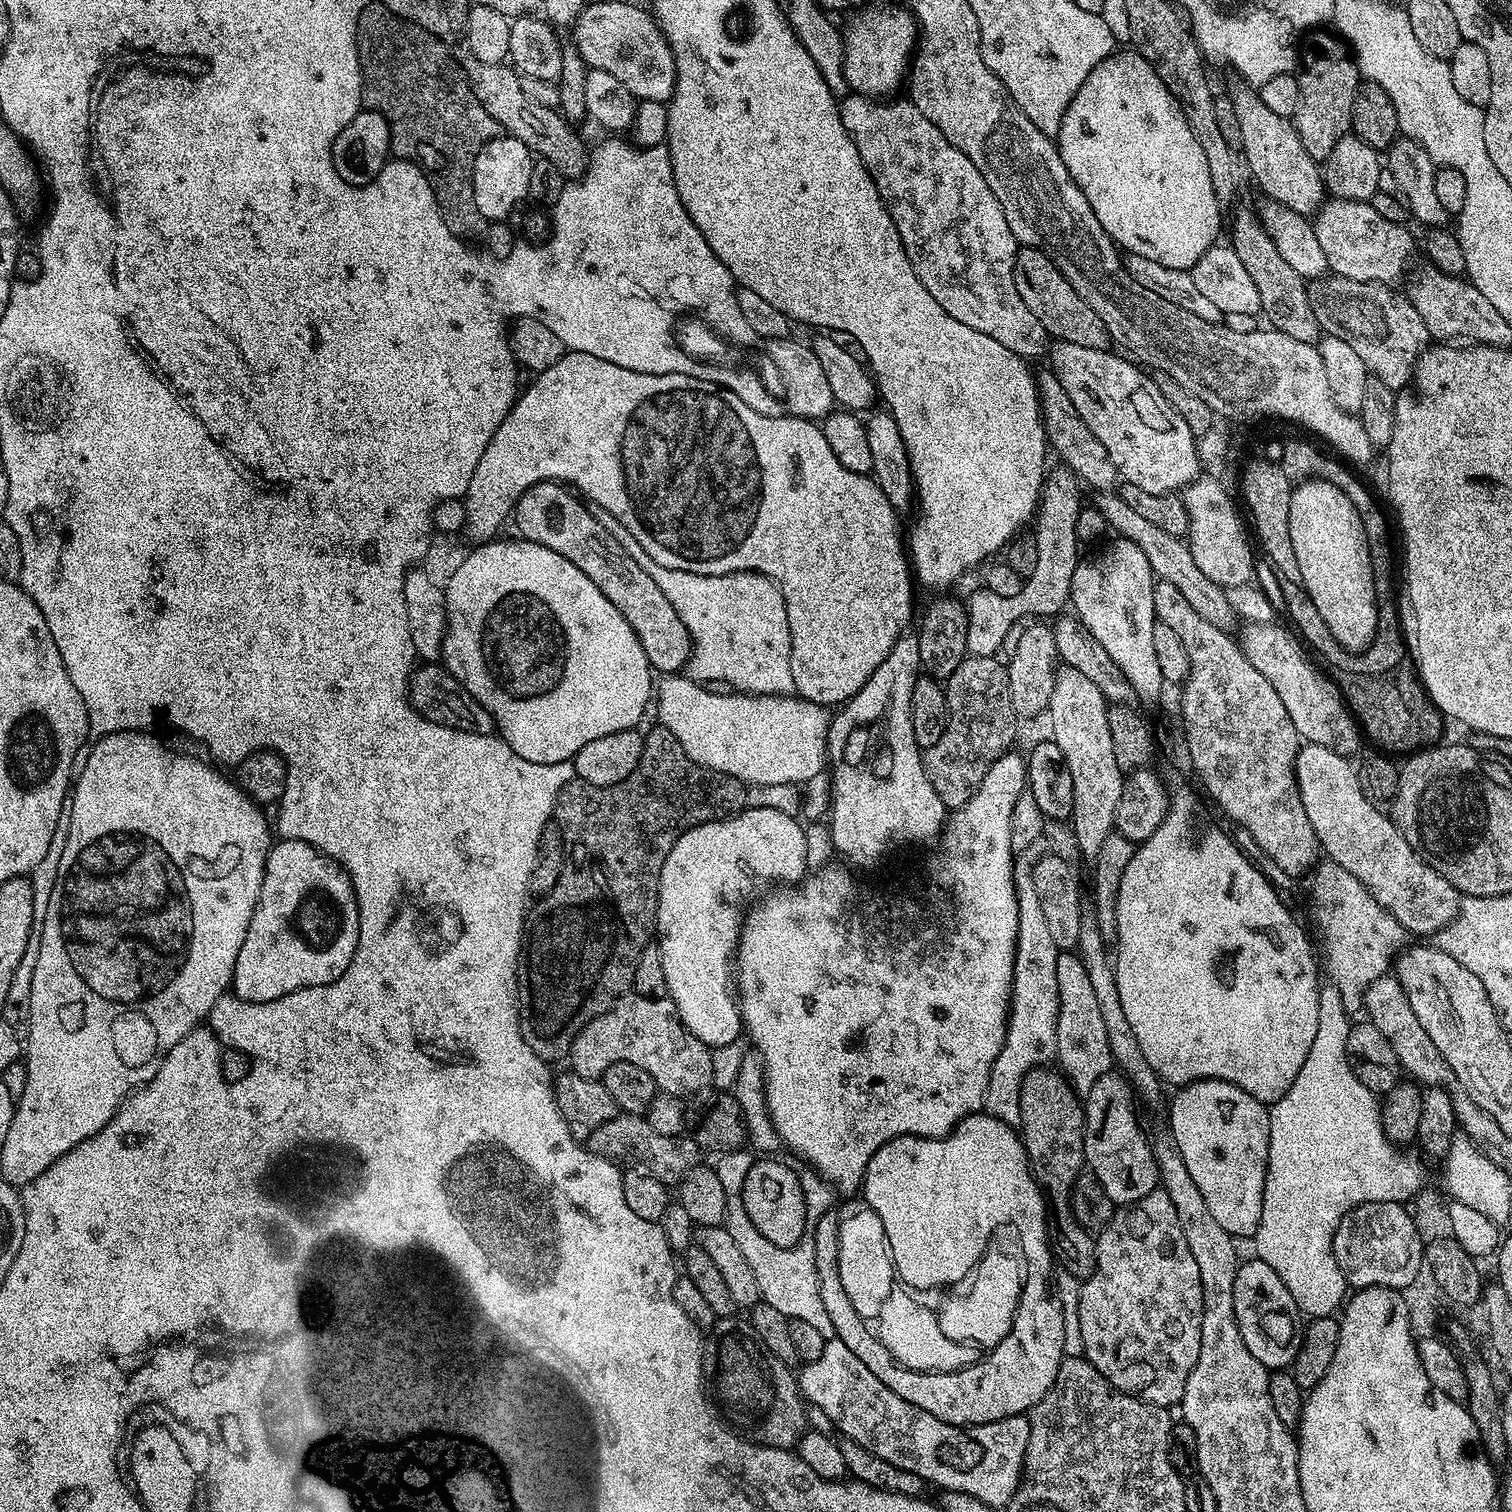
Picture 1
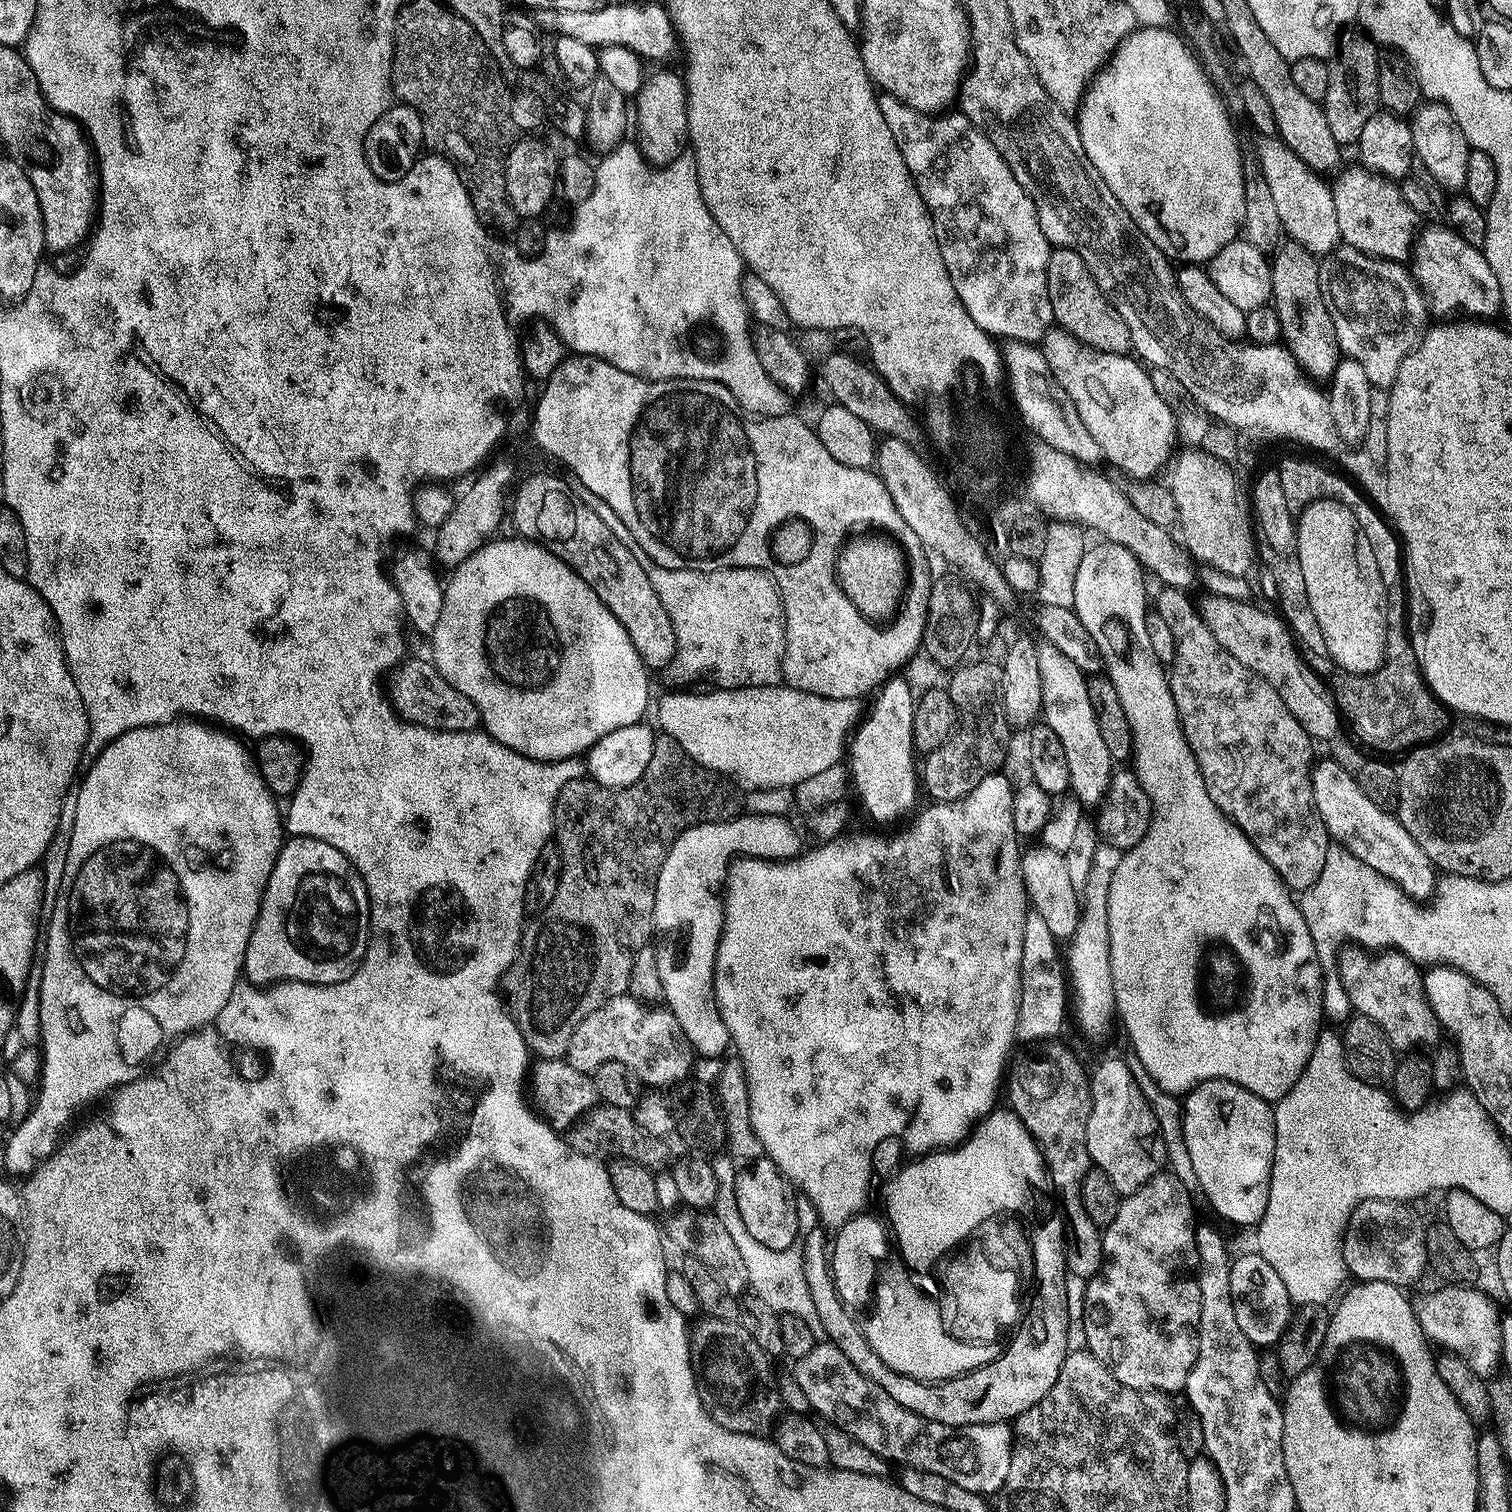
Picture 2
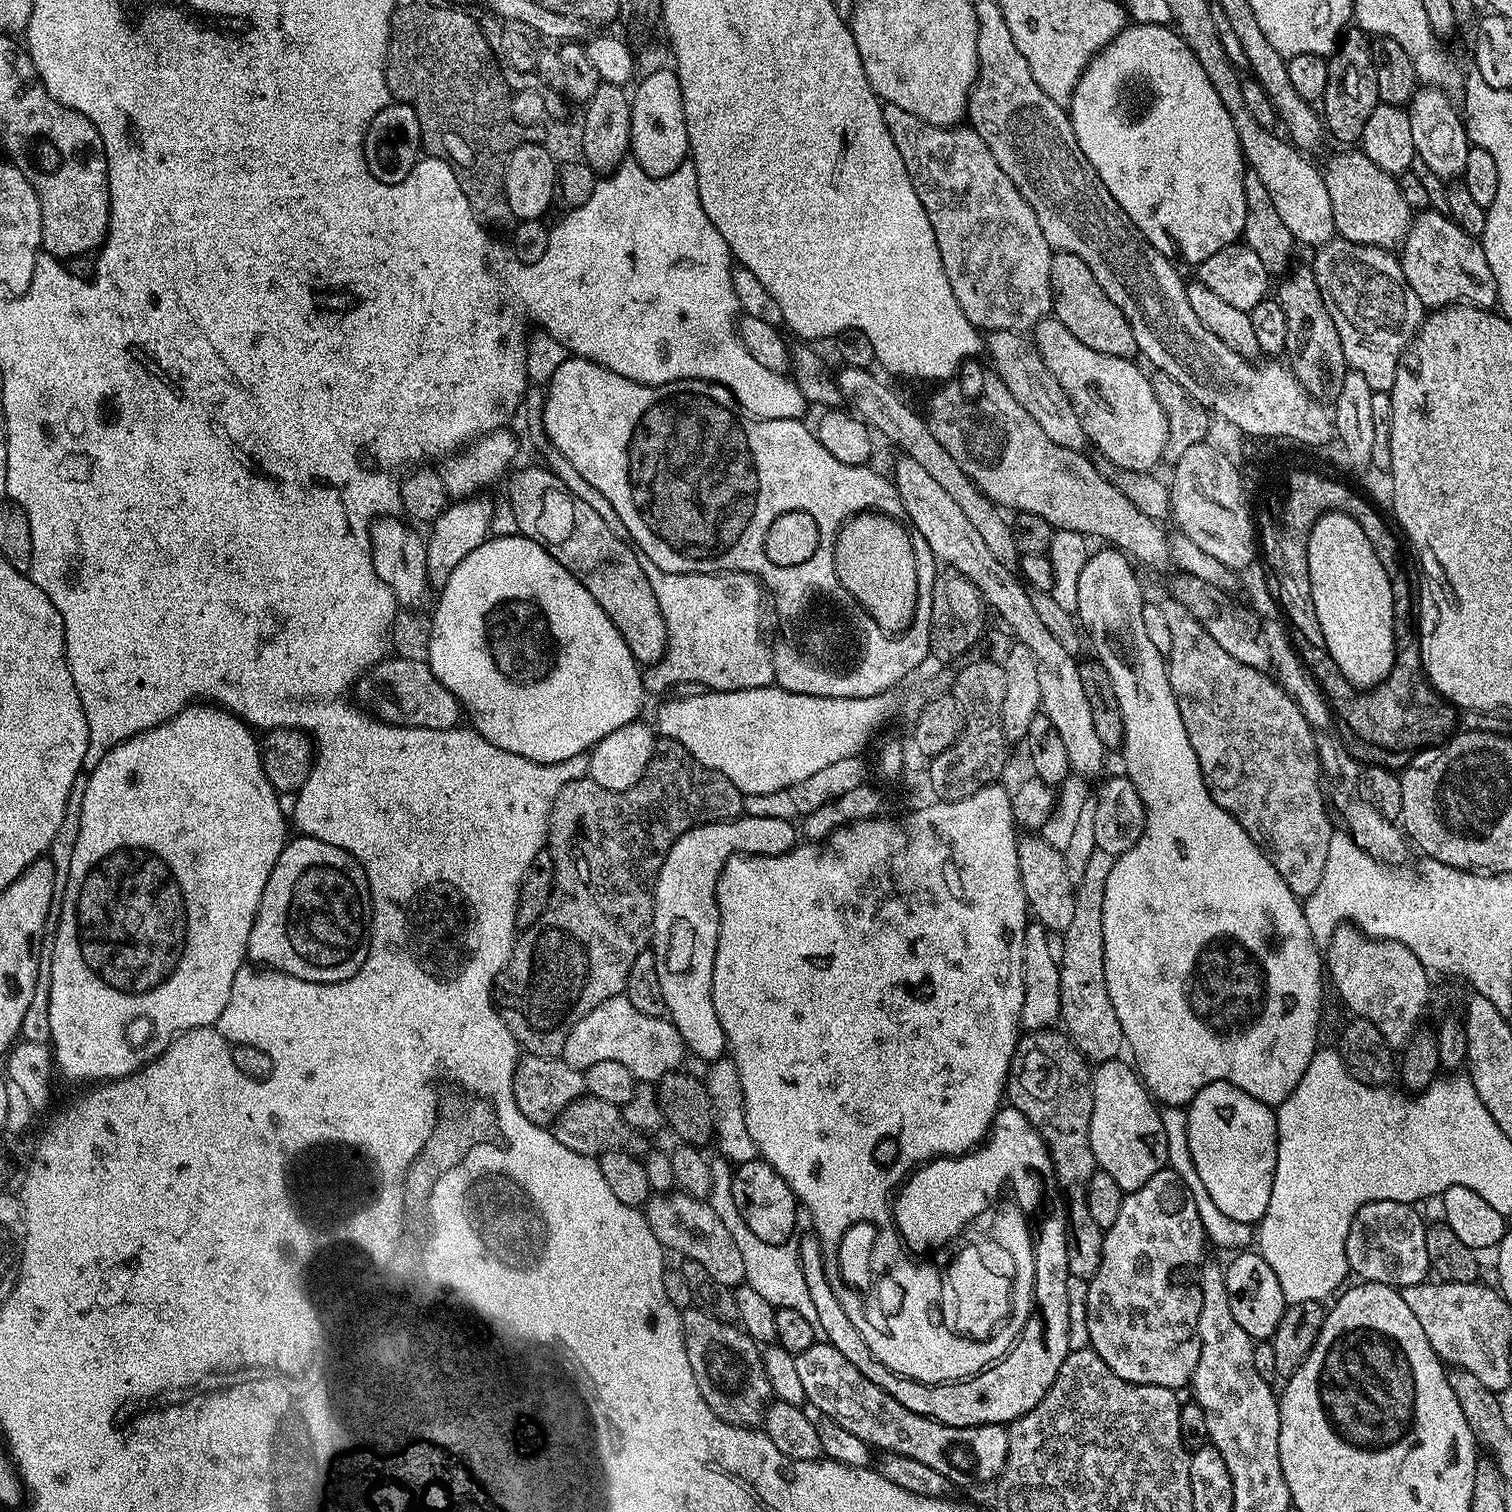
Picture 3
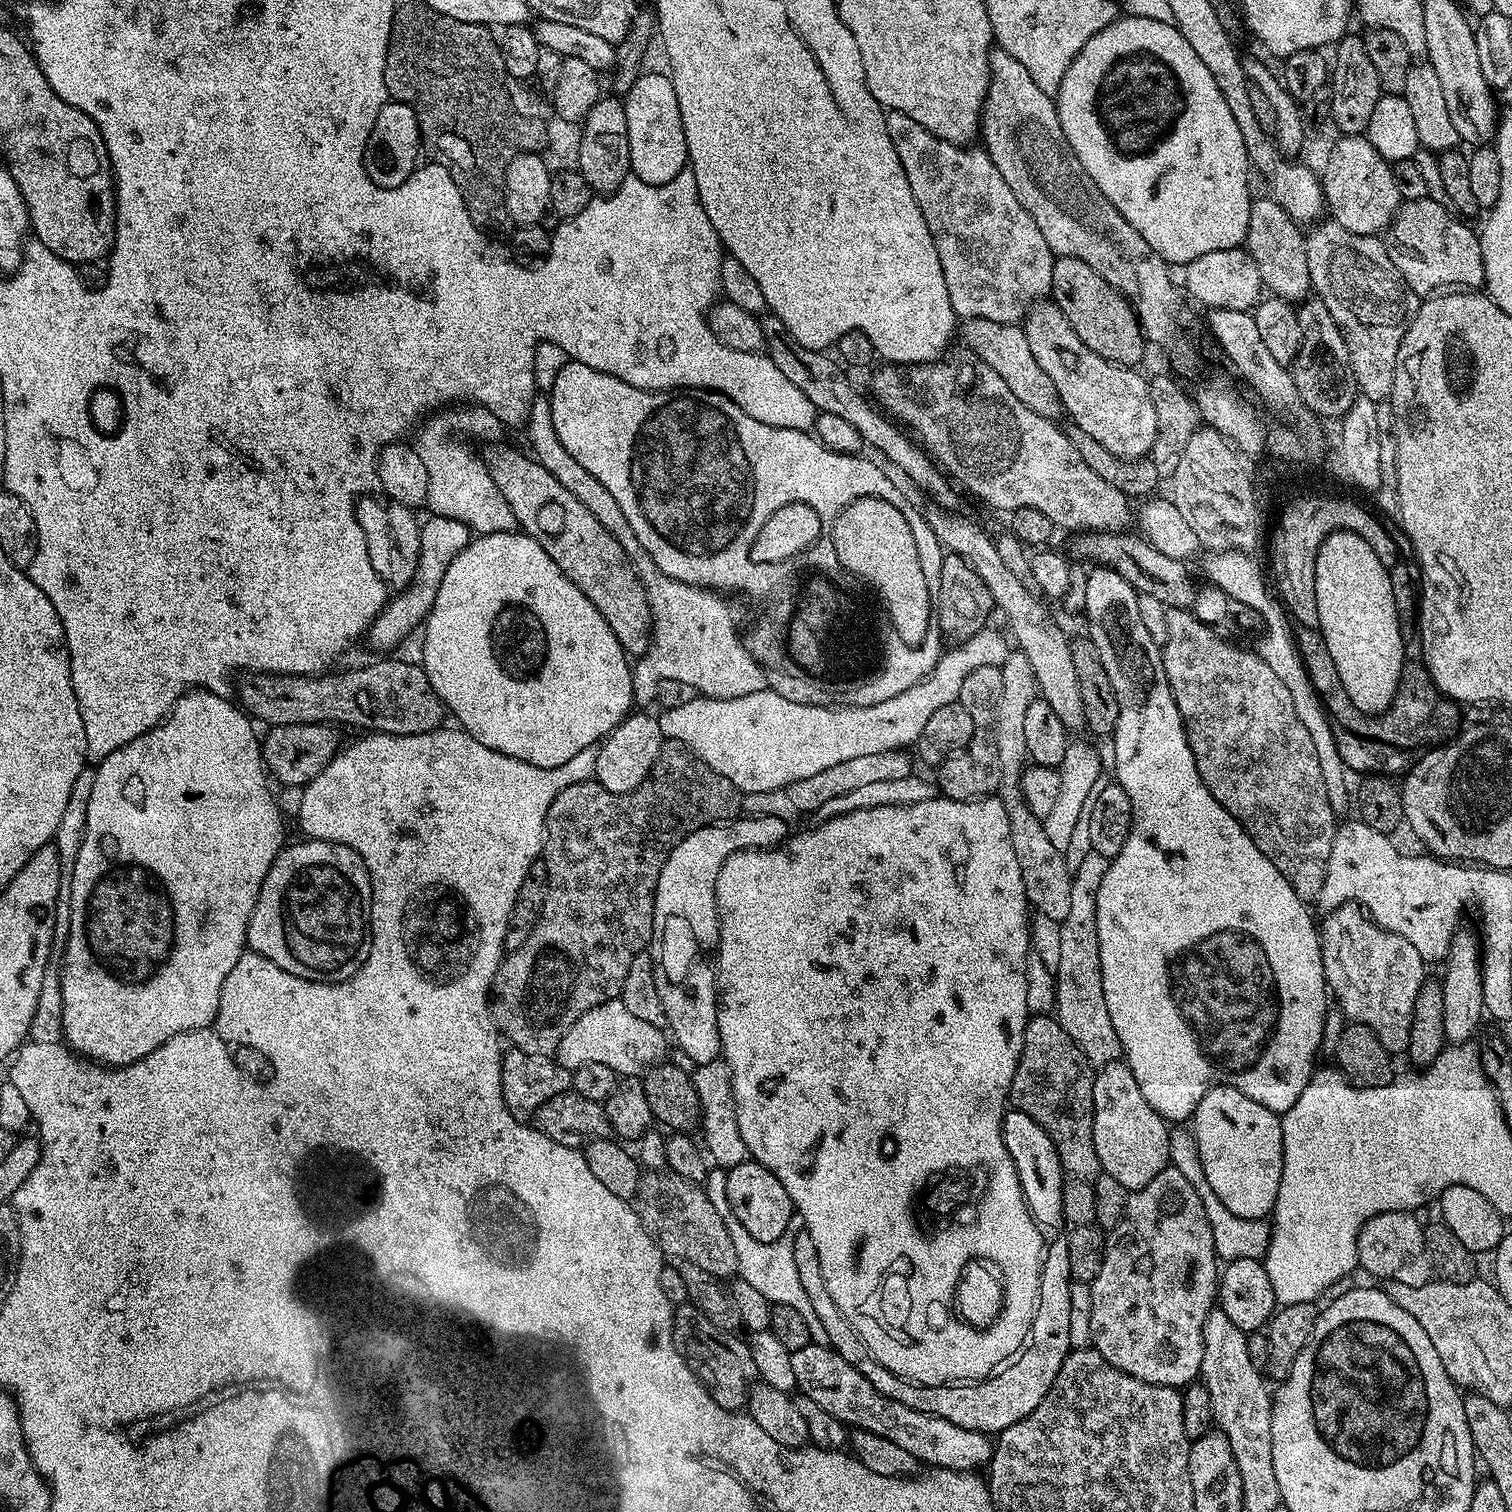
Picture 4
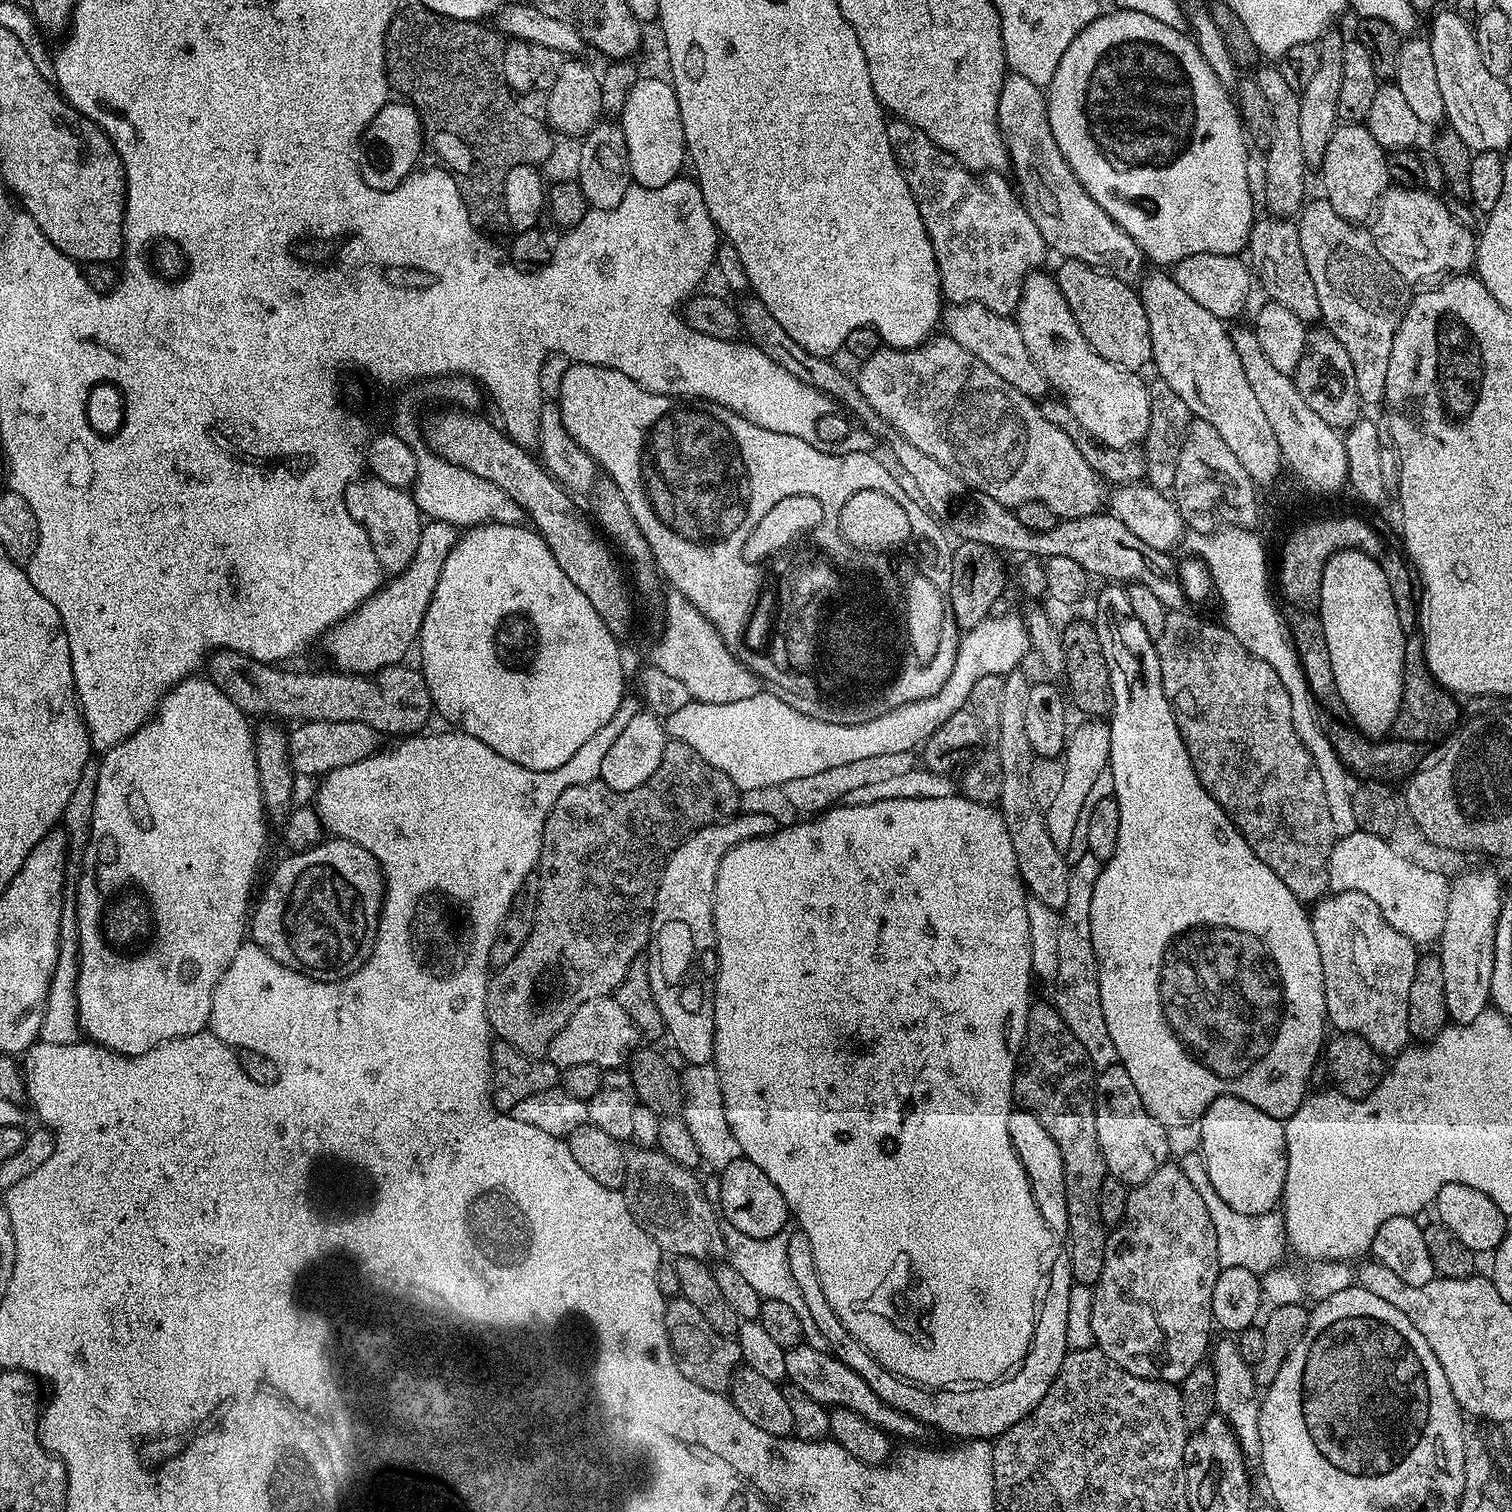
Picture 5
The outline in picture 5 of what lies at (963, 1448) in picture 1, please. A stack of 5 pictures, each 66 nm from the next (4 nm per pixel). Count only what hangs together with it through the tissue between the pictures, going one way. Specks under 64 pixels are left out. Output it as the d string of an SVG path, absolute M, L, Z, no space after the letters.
M803 1342L796 1348L787 1349L785 1358L787 1379L806 1390L810 1398L832 1408L854 1410L854 1414L862 1414L862 1418L874 1422L874 1426L878 1426L893 1438L901 1436L902 1439L908 1440L904 1442L919 1441L916 1439L922 1432L922 1425L910 1418L910 1414L902 1414L886 1402L882 1402L882 1398L878 1398L878 1394L874 1394L874 1390L870 1390L870 1386L866 1386L866 1382L858 1374L854 1374L854 1370L850 1370L850 1366L843 1364L831 1352L822 1348L812 1348L807 1342Z

